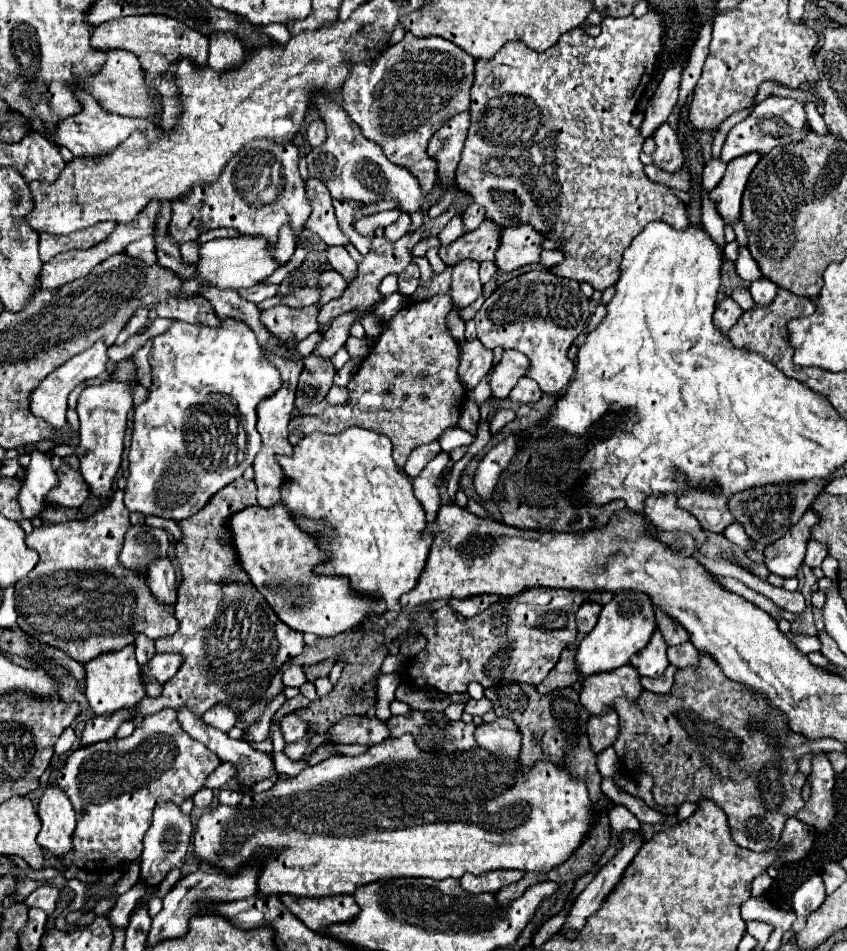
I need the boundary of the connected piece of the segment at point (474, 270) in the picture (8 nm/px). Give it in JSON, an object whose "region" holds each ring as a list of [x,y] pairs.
{"region":[[[463,260],[453,268],[451,274],[451,292],[449,292],[453,306],[469,306],[471,302],[481,296],[481,282],[479,282],[479,264],[473,260]]]}

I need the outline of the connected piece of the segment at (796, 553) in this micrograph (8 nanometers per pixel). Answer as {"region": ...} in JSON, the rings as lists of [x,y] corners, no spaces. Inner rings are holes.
{"region":[[[807,510],[799,520],[799,524],[795,524],[795,528],[787,532],[787,536],[771,544],[771,548],[765,548],[765,566],[769,568],[769,572],[779,574],[781,578],[795,576],[799,566],[803,564],[811,528],[817,524],[819,524],[819,514]]]}

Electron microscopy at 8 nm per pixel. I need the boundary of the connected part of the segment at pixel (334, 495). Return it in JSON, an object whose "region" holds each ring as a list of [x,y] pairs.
{"region":[[[353,426],[339,434],[313,432],[305,436],[293,450],[293,456],[277,456],[277,462],[289,478],[289,482],[281,488],[283,504],[297,516],[303,528],[321,536],[321,546],[327,550],[327,554],[331,554],[329,562],[317,568],[319,574],[341,572],[341,576],[351,580],[351,588],[355,592],[385,600],[387,612],[369,618],[363,624],[367,632],[379,632],[401,612],[399,598],[415,586],[431,548],[431,538],[425,534],[425,512],[411,492],[411,480],[397,472],[391,456],[391,440],[367,428]]]}

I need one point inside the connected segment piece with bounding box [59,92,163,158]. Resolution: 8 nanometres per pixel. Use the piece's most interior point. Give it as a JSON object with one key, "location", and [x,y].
{"location":[94,132]}

